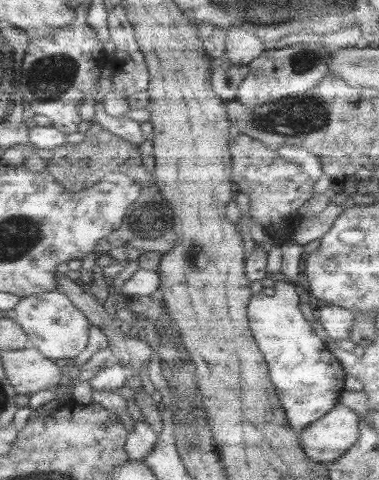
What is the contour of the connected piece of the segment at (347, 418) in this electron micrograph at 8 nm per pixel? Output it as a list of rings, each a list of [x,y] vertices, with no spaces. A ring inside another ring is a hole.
[[[340,403],[332,413],[328,413],[328,417],[310,425],[300,437],[304,451],[316,463],[336,463],[360,443],[360,415]]]

